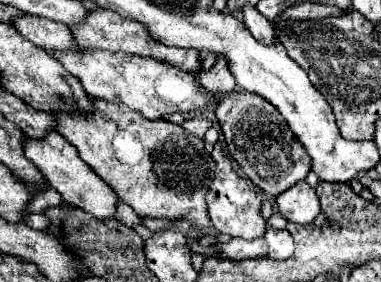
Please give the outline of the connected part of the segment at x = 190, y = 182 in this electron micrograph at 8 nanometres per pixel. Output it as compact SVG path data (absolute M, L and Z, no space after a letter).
M94 99L94 107L96 111L86 115L78 115L78 113L56 115L58 117L56 131L64 135L78 149L80 159L84 159L106 183L110 183L112 189L120 195L120 199L128 203L140 217L166 219L166 221L184 219L192 223L192 227L196 227L204 237L220 235L212 227L212 221L208 219L208 211L206 211L206 193L214 179L216 161L204 149L204 139L198 135L192 135L182 125L170 123L166 119L156 119L156 121L144 119L144 115L124 105Z

